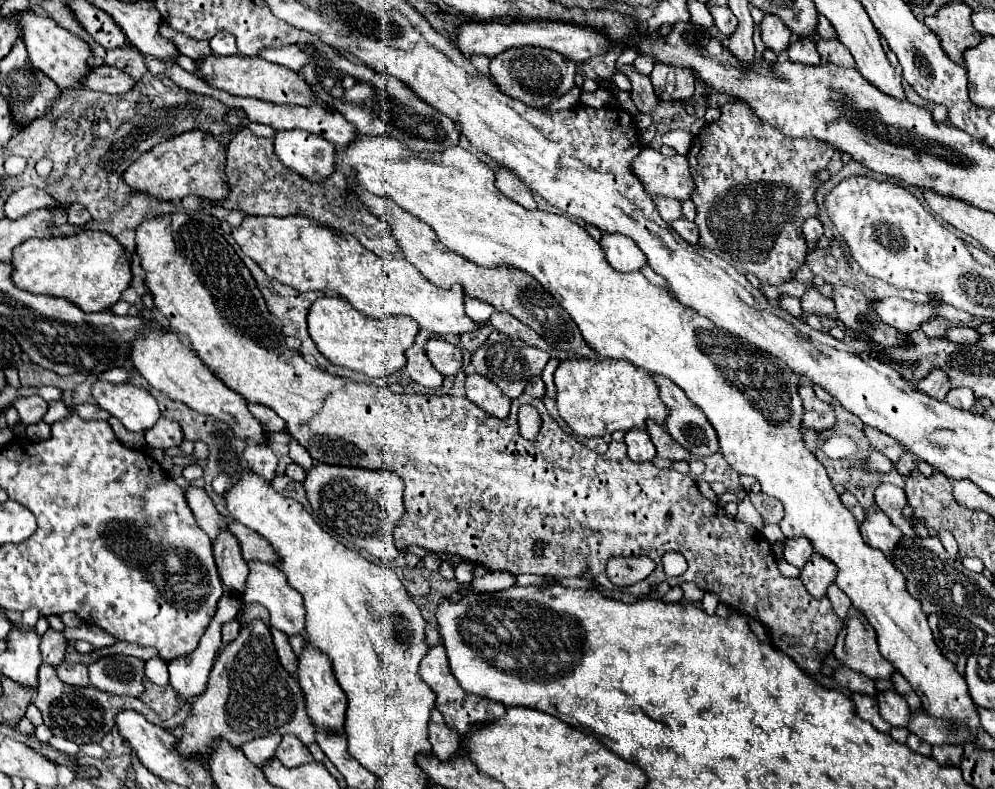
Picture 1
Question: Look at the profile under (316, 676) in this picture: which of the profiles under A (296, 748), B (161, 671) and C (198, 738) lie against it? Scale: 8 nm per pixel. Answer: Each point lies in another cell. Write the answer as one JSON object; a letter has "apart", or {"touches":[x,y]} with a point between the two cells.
{"A":"apart","B":"apart","C":{"touches":[304,701]}}

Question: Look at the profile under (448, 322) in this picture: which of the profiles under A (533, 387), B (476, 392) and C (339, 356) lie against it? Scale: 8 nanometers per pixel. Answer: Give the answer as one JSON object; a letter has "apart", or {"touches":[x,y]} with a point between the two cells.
{"A":"apart","B":"apart","C":{"touches":[377,317]}}

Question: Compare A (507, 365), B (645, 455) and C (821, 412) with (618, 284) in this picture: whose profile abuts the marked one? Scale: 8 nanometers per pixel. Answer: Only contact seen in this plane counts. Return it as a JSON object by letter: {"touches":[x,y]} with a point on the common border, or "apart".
{"A":"apart","B":"apart","C":{"touches":[801,401]}}

